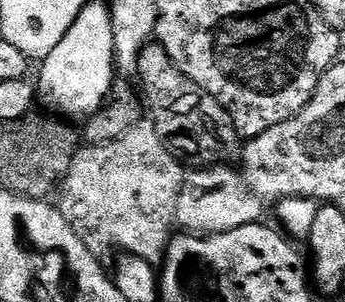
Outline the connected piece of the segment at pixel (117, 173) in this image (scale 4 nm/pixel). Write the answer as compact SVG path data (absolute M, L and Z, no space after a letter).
M157 132L140 138L128 134L116 143L83 145L72 160L66 182L61 186L60 209L79 231L107 238L112 245L119 246L119 251L135 254L155 264L161 263L166 247L171 238L175 237L174 225L180 222L180 207L184 202L182 189L188 186L186 170L178 161L179 155L163 142Z

